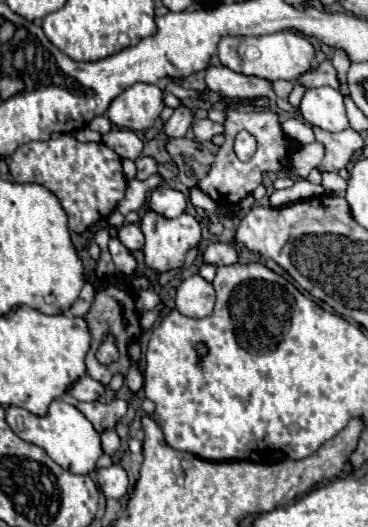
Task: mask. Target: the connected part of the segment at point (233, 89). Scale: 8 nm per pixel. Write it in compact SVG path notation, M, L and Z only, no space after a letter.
M210 66L206 70L206 86L212 92L218 92L228 98L256 98L256 96L268 96L272 100L276 98L272 82L268 82L266 78L238 74L224 66Z

